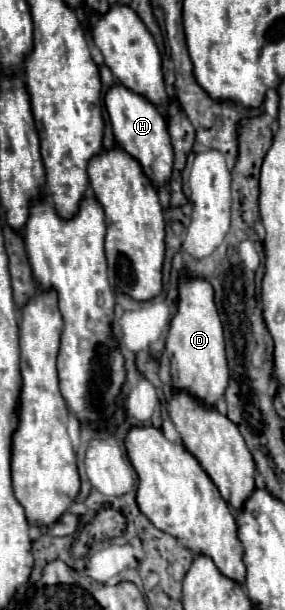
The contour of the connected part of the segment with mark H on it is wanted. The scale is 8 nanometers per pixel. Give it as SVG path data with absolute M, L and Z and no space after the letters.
M114 84L106 96L104 96L104 104L112 122L112 130L116 136L116 142L120 148L124 148L130 156L134 156L146 176L152 180L152 184L158 188L160 184L166 182L166 178L170 178L170 166L172 166L172 146L170 146L170 136L166 134L166 120L162 116L162 110L152 104L150 100L146 100L144 96L130 92L126 86L122 84Z

